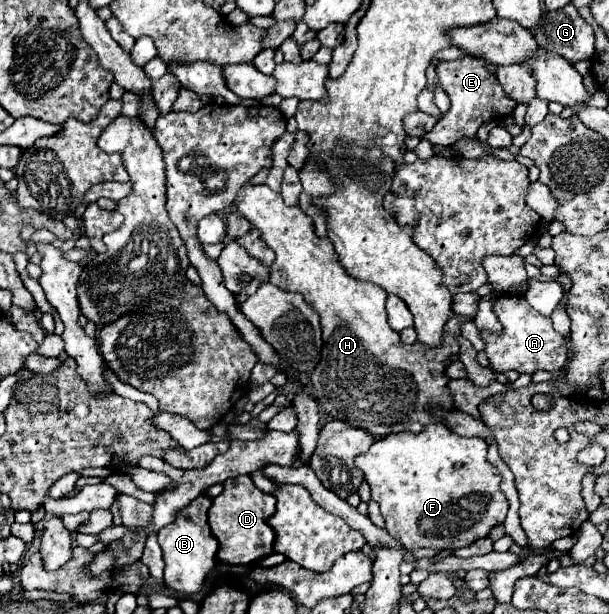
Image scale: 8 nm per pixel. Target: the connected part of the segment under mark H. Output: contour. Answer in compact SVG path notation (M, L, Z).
M248 181L238 191L230 211L244 217L246 221L250 221L250 225L260 231L260 239L264 239L264 243L276 253L270 281L284 291L302 293L304 299L320 315L324 347L322 347L322 361L316 365L316 369L312 373L312 385L314 385L316 399L326 409L326 413L338 421L350 423L352 427L364 429L378 439L386 437L390 433L406 431L406 429L418 433L420 429L424 429L424 425L440 423L440 419L430 415L428 411L432 405L444 405L448 409L452 407L452 397L448 395L450 379L444 375L446 357L452 353L458 353L458 347L460 347L458 335L462 333L460 327L462 327L462 323L468 321L468 317L458 315L458 313L452 315L452 319L446 323L448 331L444 333L444 347L436 347L436 349L406 347L400 341L400 335L396 331L392 331L386 321L386 309L384 309L386 291L376 285L360 283L358 279L348 277L348 273L338 265L338 255L332 247L332 241L316 237L312 221L298 205L288 207L280 193L272 191L266 185L252 185Z

